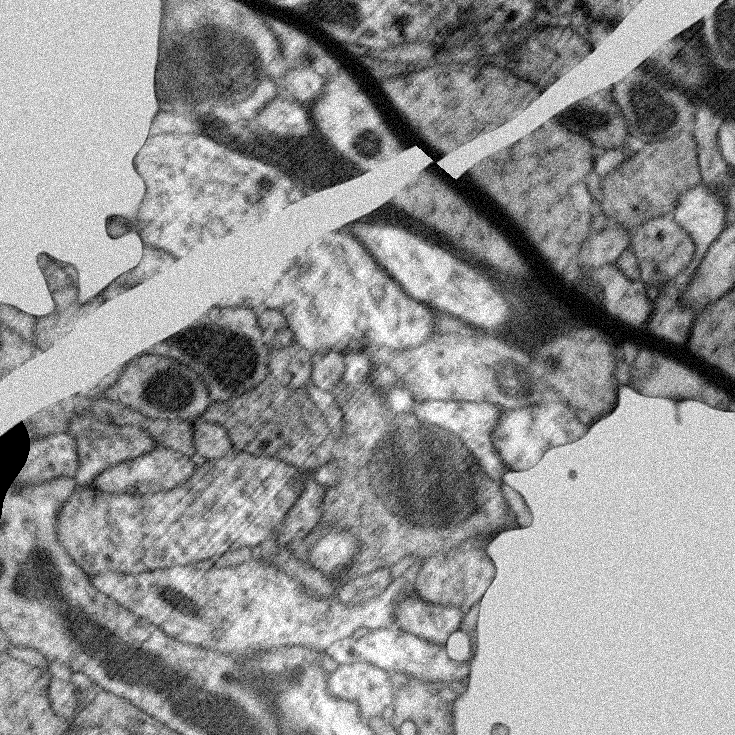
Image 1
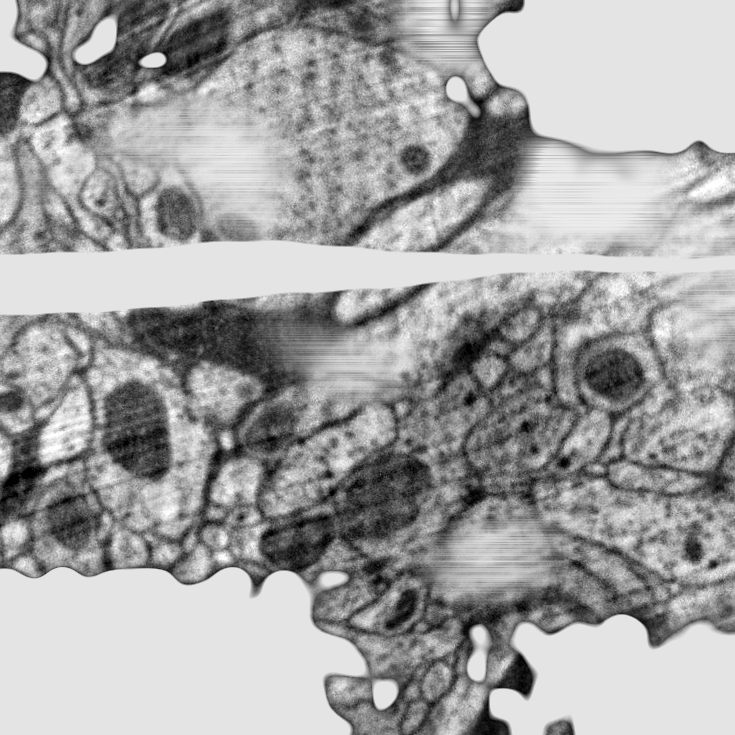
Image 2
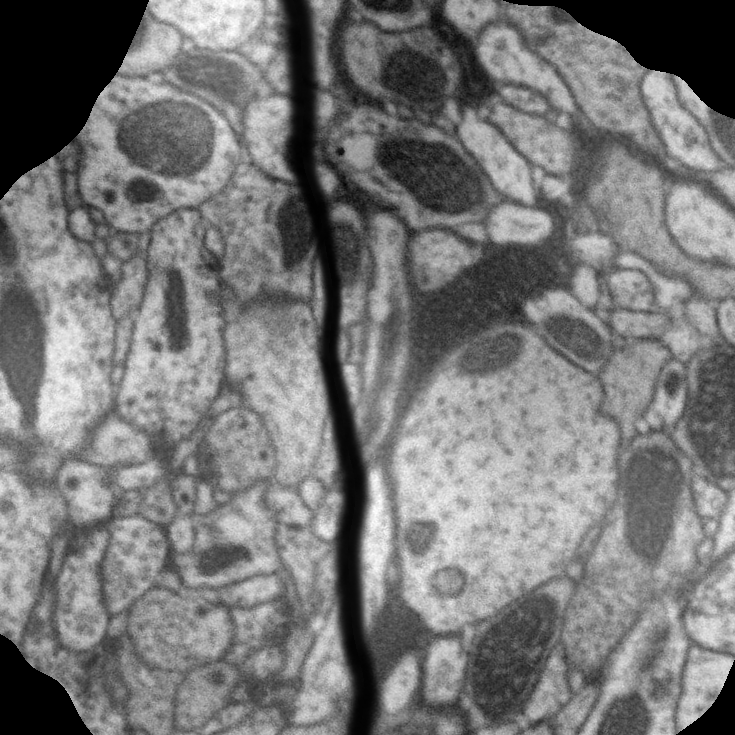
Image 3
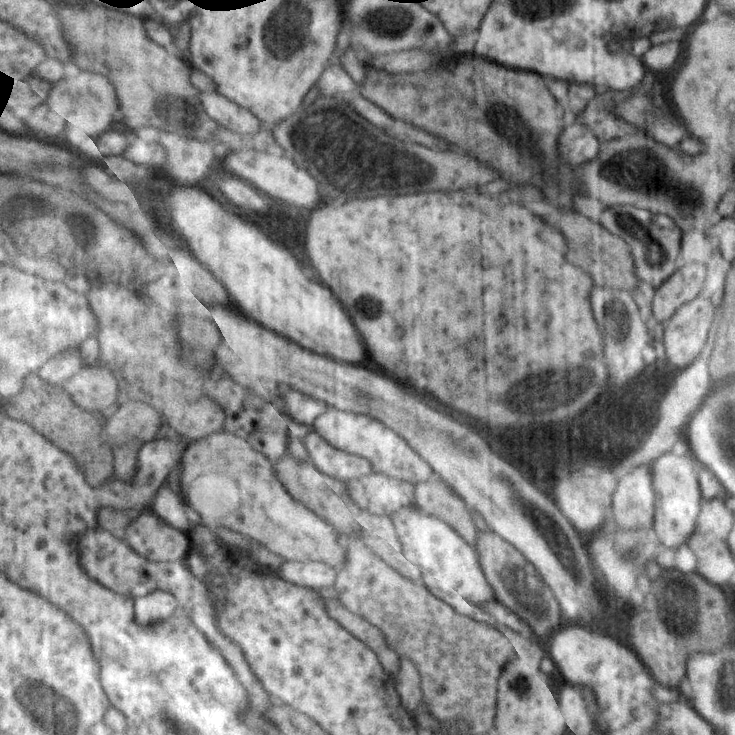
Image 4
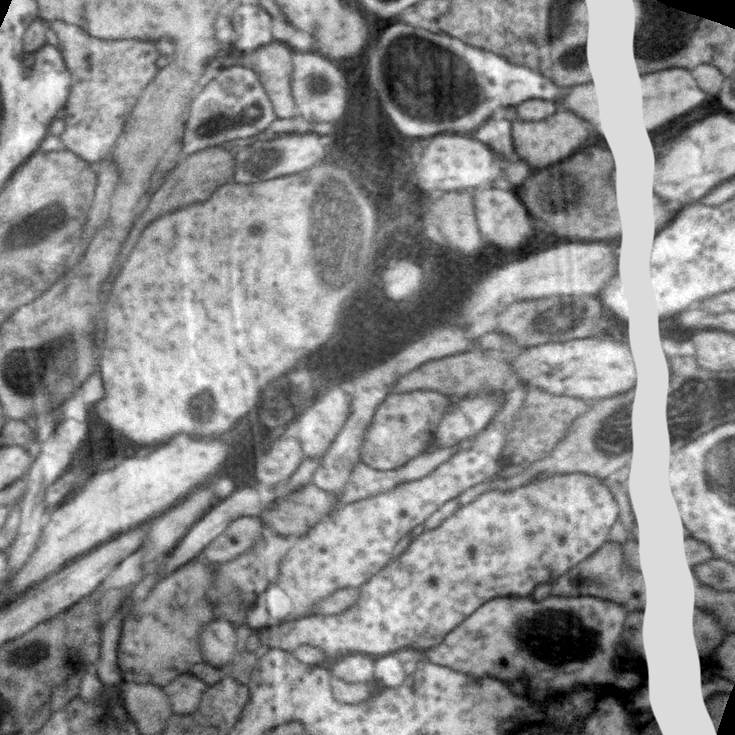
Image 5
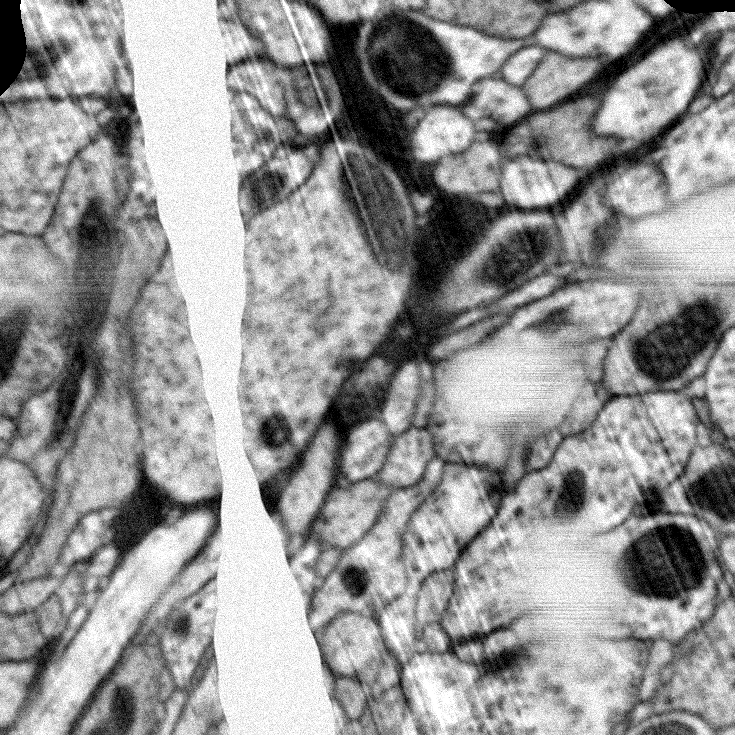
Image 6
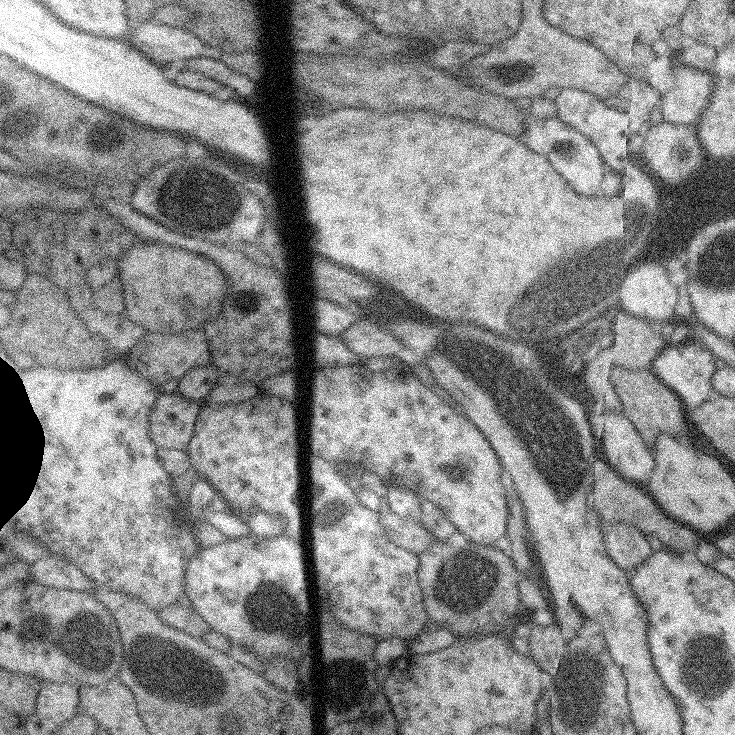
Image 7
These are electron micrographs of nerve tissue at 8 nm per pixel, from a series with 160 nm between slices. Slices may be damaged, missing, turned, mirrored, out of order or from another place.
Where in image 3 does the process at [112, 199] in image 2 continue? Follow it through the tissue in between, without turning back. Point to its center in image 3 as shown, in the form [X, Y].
[629, 288]

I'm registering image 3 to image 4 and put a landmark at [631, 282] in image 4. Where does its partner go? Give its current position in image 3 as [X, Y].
[629, 372]

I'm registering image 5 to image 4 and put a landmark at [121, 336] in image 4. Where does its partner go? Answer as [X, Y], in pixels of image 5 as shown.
[146, 647]

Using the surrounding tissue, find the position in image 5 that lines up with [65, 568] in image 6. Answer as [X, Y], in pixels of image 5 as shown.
[2, 491]

